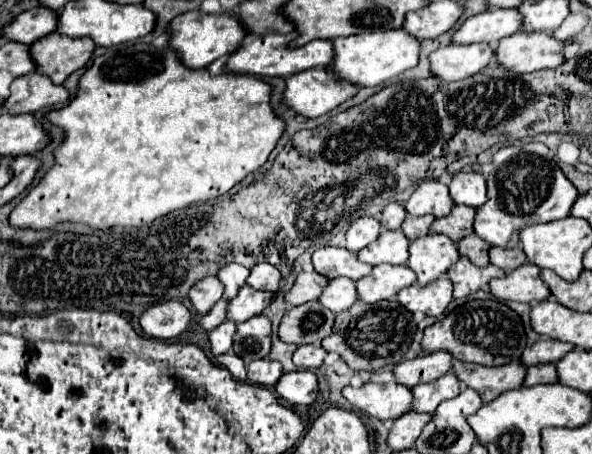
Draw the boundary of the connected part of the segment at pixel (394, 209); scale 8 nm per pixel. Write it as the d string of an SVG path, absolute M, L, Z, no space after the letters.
M390 203L384 211L382 211L382 217L380 217L380 223L384 229L400 229L400 225L404 223L406 219L406 209L402 203Z

